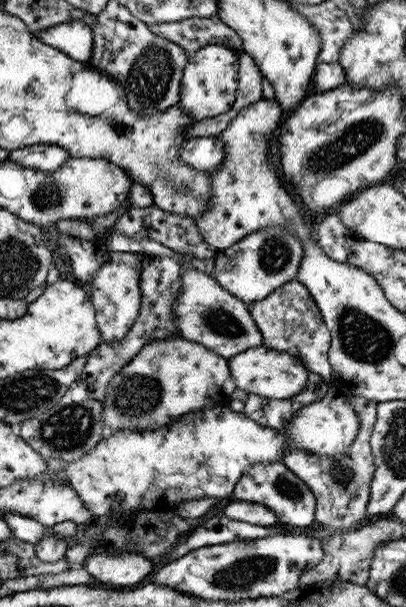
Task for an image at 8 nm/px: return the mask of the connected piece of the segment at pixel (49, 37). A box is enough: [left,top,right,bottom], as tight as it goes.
[36,21,92,62]

